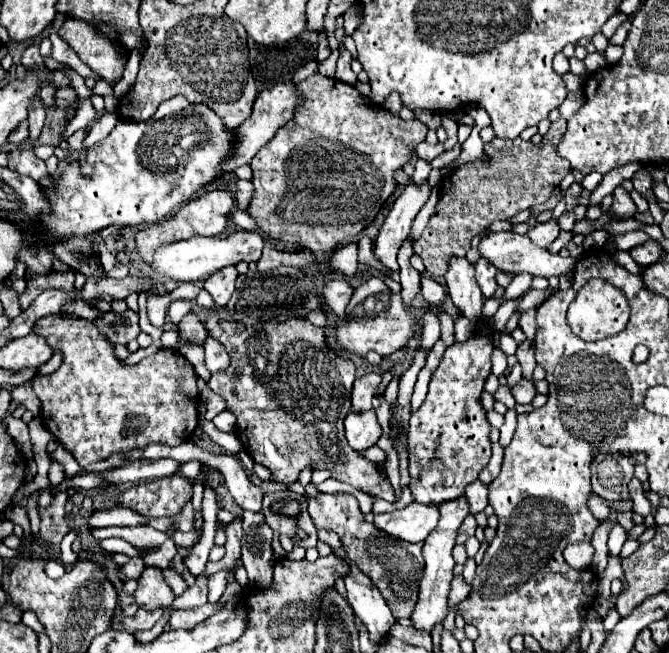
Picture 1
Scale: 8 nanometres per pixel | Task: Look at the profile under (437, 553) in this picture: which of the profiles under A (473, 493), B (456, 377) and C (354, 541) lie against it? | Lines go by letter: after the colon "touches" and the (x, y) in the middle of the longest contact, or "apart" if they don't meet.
A: touches (468, 503)
B: touches (450, 499)
C: touches (420, 579)

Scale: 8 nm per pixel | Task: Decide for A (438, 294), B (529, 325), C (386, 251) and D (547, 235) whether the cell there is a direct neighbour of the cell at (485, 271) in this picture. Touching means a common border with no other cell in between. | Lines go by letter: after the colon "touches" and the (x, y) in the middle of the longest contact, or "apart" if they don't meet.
A: apart
B: apart
C: apart
D: apart

